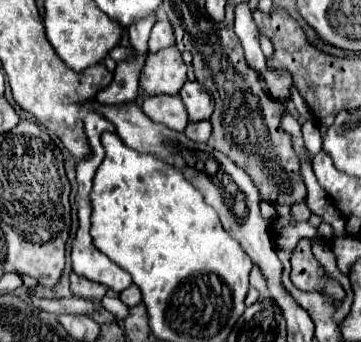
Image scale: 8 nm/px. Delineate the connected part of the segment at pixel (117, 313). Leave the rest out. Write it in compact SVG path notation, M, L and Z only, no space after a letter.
M105 296L105 298L101 300L101 306L103 306L107 312L111 312L111 314L117 318L117 322L123 322L123 318L127 318L127 314L129 314L129 308L127 308L119 298L109 298L109 296Z

